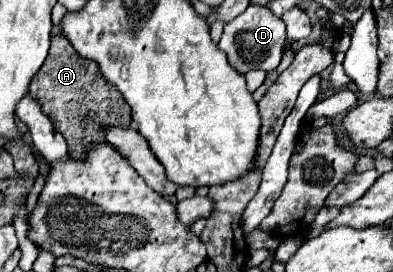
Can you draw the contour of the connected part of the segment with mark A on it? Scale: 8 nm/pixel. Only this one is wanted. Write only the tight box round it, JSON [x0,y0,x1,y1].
[30,34,130,158]

